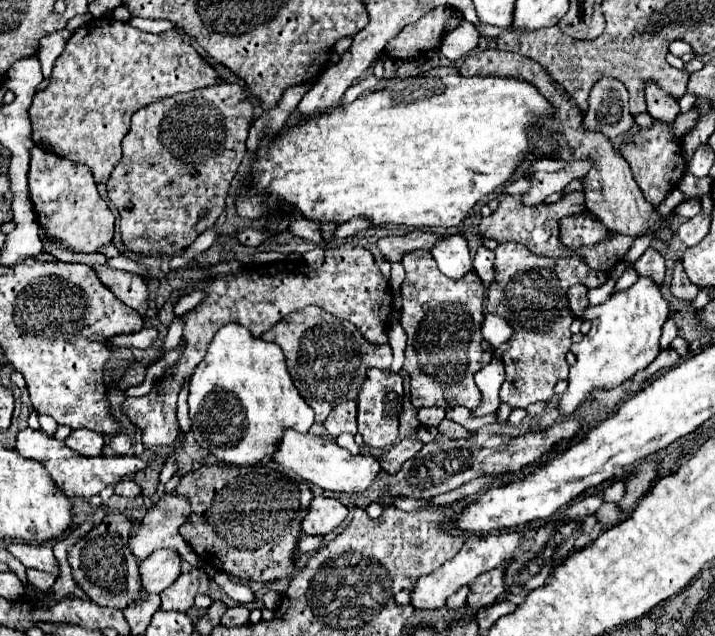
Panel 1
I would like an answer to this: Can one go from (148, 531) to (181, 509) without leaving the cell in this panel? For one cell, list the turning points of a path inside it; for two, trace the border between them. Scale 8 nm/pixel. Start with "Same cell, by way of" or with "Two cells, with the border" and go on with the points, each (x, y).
Same cell, by way of (168, 530)

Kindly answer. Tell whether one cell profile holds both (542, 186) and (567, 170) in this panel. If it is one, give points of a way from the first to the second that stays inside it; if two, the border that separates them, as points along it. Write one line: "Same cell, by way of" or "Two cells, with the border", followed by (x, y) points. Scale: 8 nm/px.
Same cell, by way of (569, 173)

